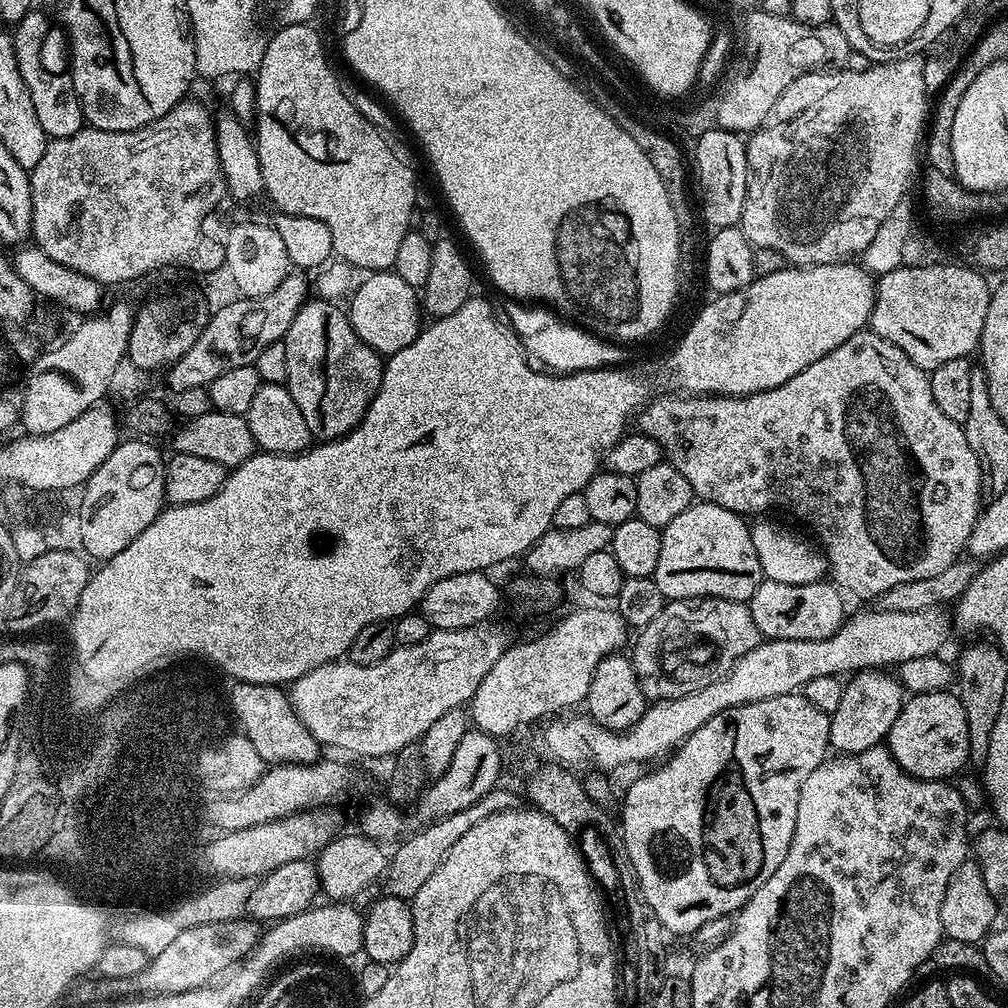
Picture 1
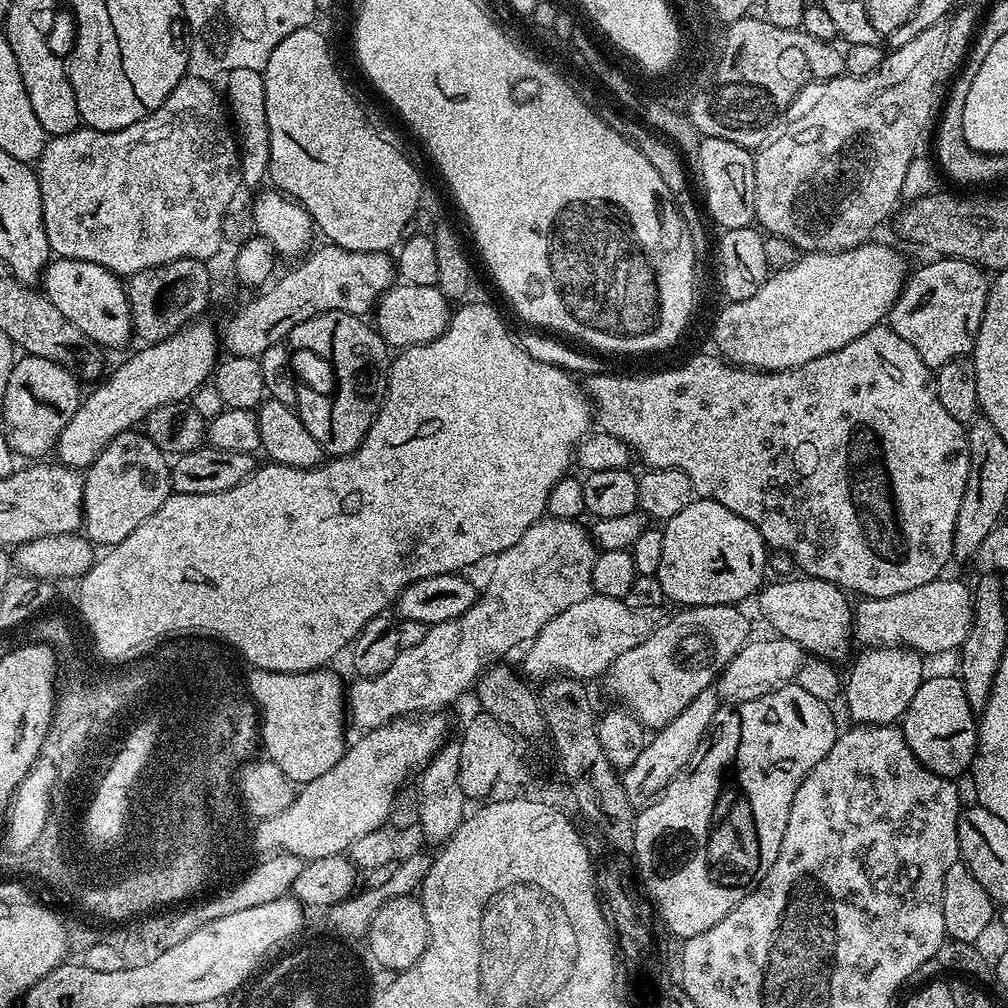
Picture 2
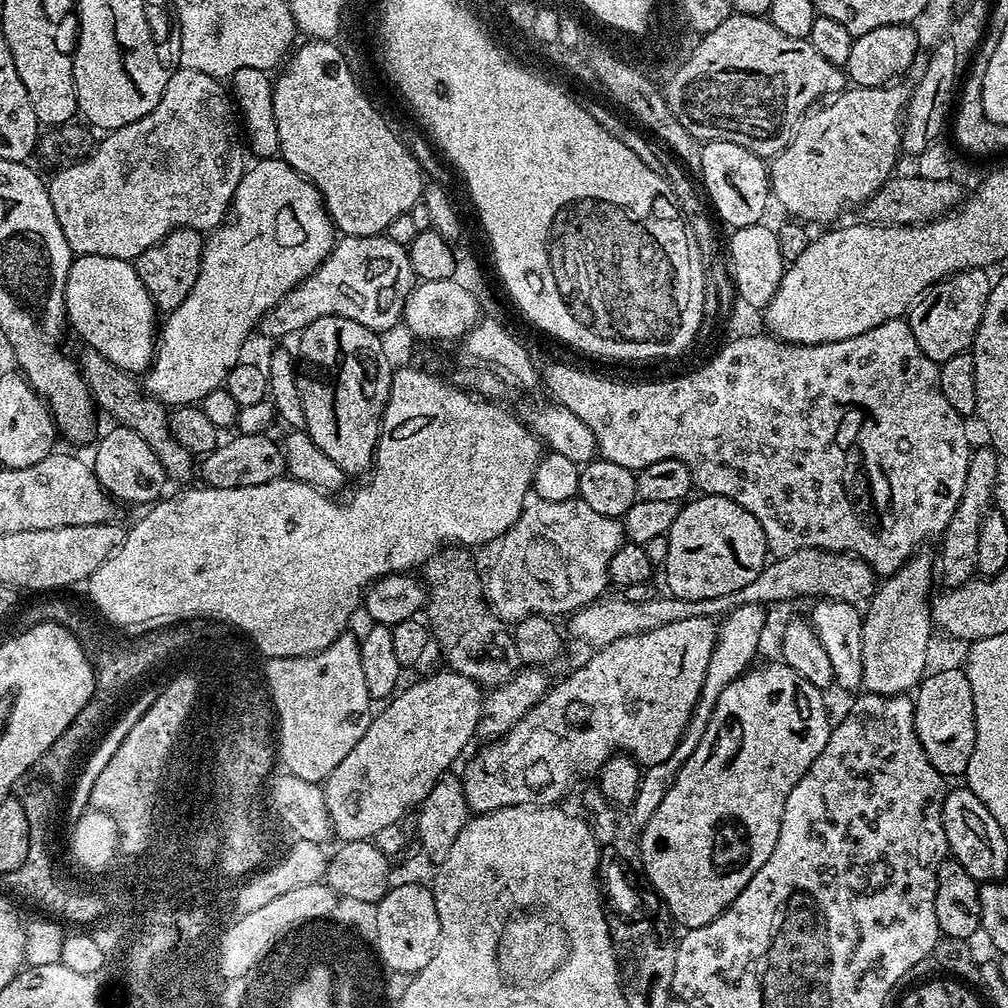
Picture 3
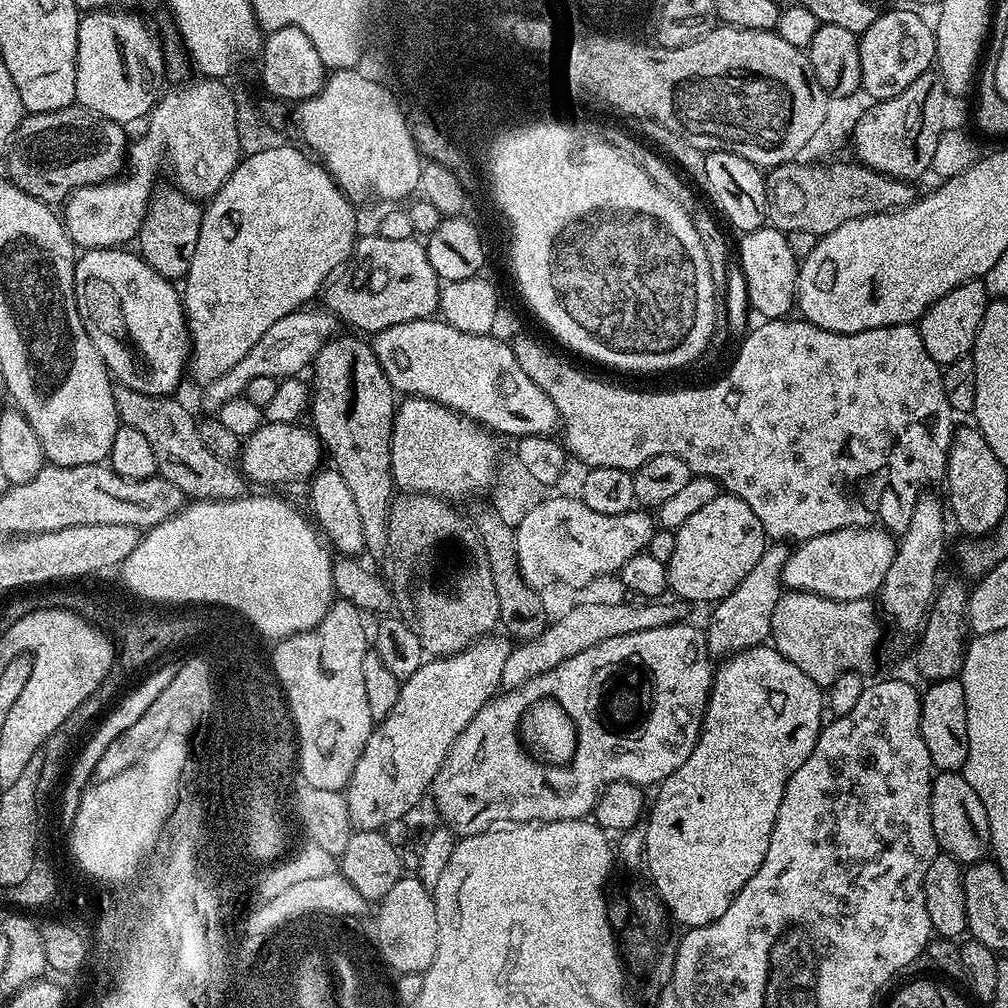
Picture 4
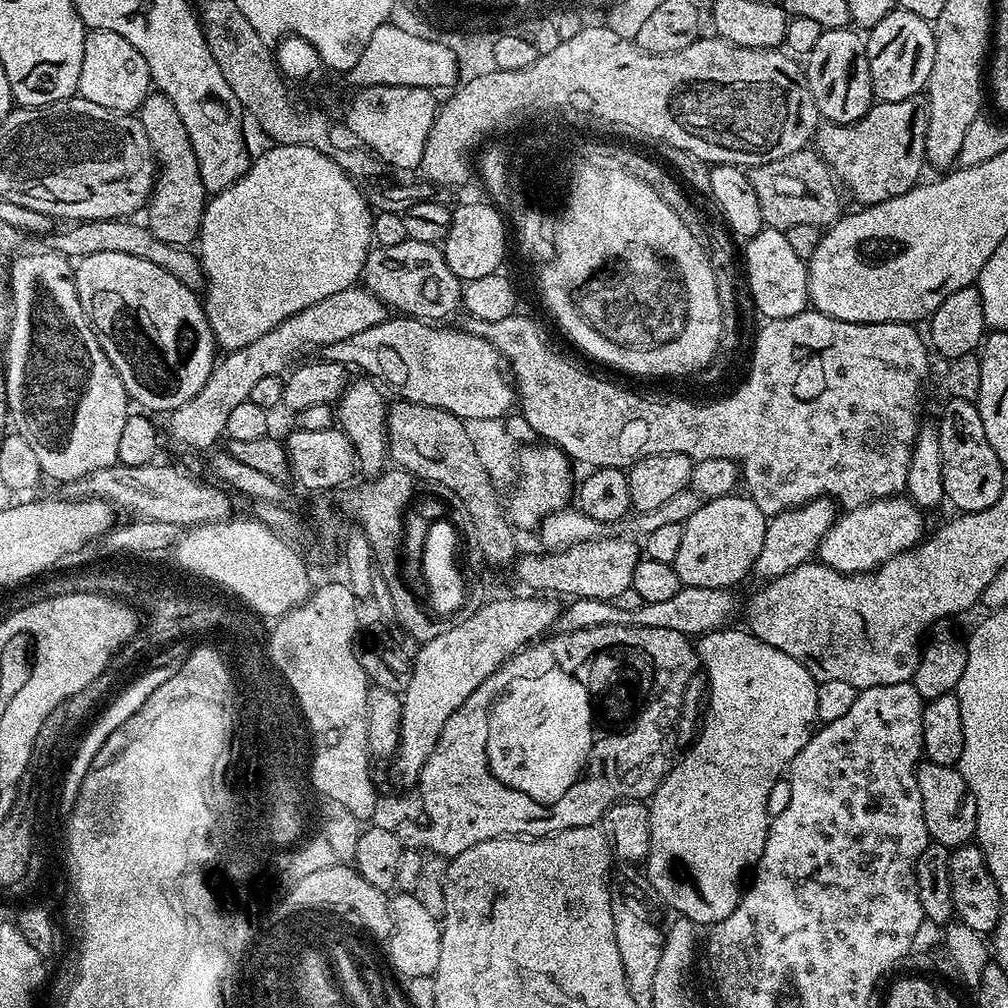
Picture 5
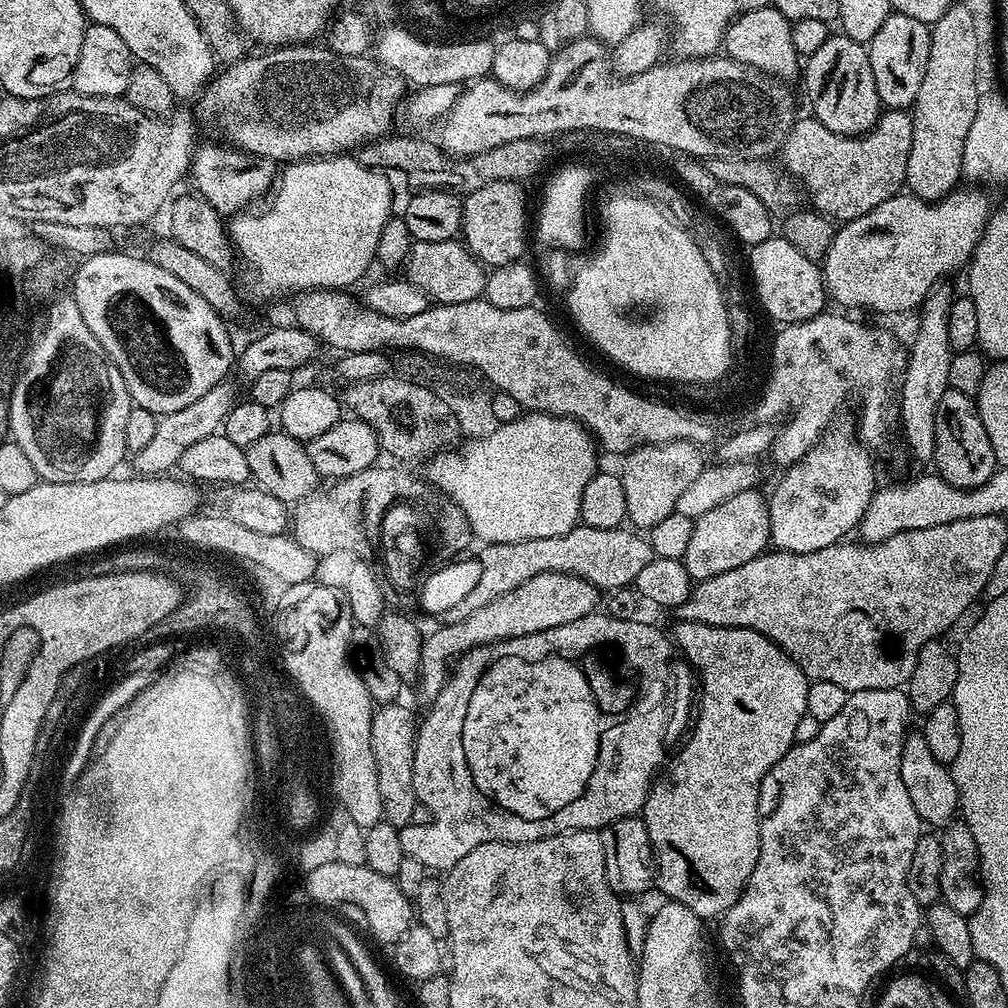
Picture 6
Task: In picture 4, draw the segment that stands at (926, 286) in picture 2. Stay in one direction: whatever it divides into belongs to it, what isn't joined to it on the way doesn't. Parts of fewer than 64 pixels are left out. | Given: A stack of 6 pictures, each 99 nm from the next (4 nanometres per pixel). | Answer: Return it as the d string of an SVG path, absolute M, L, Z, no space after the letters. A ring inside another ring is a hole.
M983 279L968 280L962 286L950 290L950 294L938 298L938 302L925 310L918 321L920 337L926 346L926 354L930 354L936 364L943 366L971 353L989 299L990 293Z

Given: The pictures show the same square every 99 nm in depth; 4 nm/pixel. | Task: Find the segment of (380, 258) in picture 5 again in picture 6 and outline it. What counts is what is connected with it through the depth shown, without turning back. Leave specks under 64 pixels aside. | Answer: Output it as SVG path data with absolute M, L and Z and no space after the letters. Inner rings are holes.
M459 239L446 242L415 241L408 249L406 261L406 279L418 286L427 294L429 301L438 304L453 304L454 302L470 302L483 297L484 287L488 281L488 272L468 250L468 245Z

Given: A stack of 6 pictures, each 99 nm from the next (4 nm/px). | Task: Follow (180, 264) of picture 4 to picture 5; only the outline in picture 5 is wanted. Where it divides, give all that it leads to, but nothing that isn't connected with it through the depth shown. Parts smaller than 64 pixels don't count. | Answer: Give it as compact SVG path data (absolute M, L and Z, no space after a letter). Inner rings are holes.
M159 90L149 91L148 96L140 104L138 119L146 130L146 138L150 138L152 155L158 165L156 182L152 185L152 195L148 198L146 213L146 227L155 234L159 240L167 244L188 246L199 237L200 223L204 217L204 206L210 199L210 193L204 189L204 183L198 170L198 158L192 149L190 134L186 134L186 126L182 126L182 118L178 118L178 110L174 110L174 102L166 98Z

